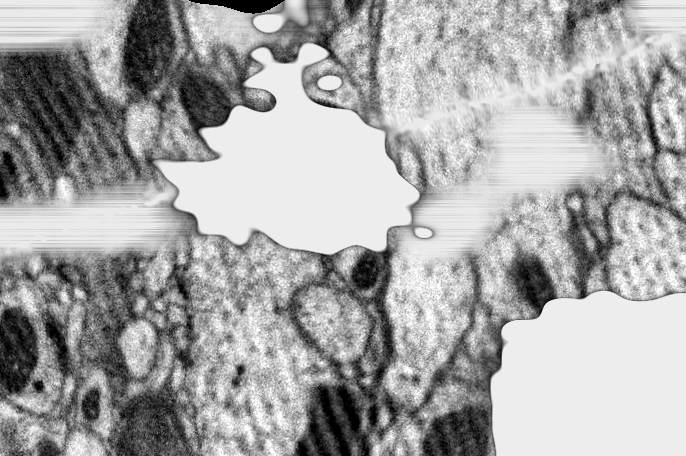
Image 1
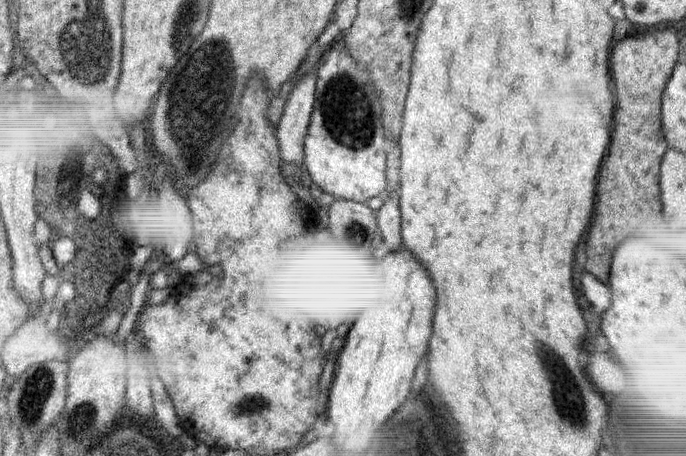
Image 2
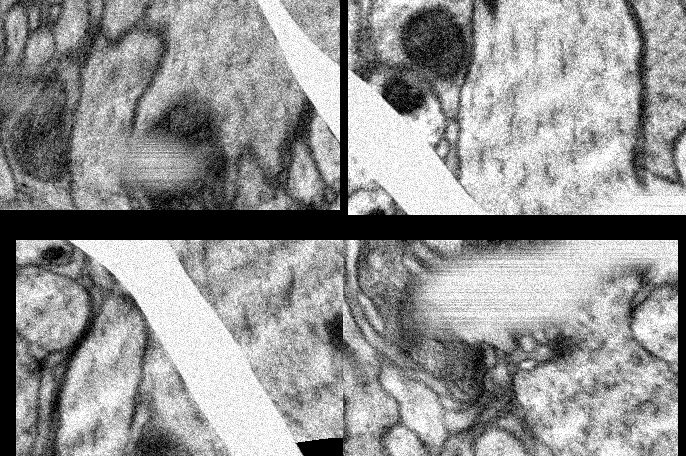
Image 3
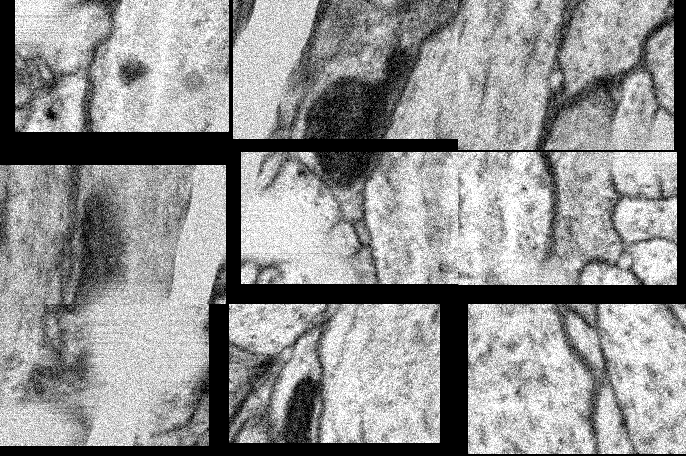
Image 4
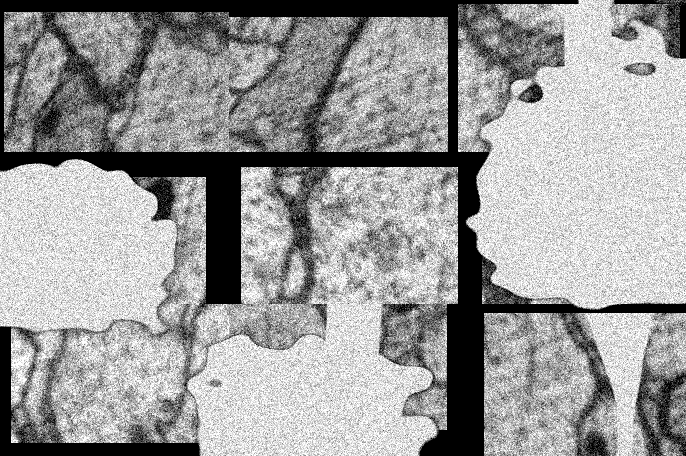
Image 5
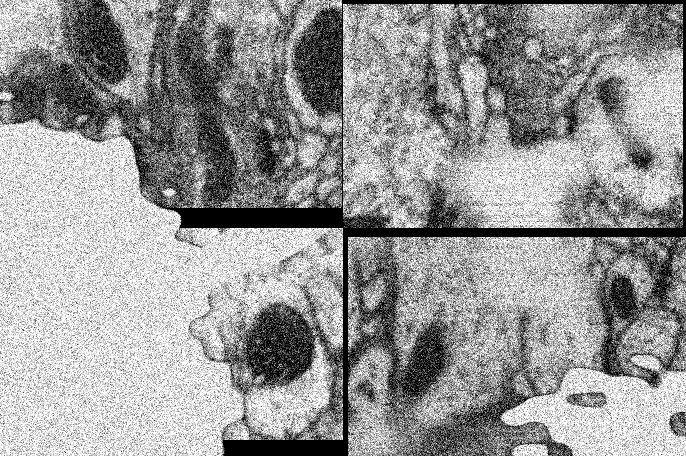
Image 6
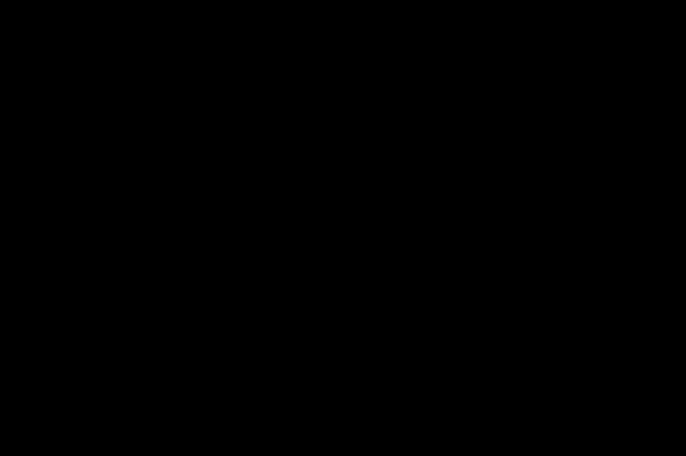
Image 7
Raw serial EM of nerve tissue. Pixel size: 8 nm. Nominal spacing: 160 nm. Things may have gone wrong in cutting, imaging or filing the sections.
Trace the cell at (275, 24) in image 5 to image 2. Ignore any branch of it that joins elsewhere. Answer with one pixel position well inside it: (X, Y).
(685, 199)

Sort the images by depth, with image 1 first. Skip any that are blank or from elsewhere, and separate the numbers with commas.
1, 6, 2, 3, 4, 5

